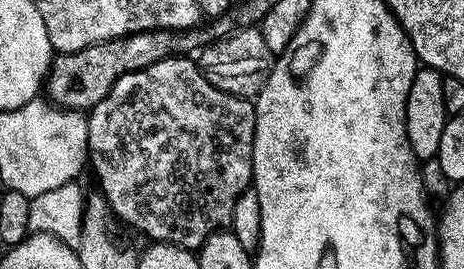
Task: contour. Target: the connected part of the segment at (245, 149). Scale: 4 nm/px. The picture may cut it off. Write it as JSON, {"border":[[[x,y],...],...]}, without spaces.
{"border":[[[174,56],[165,58],[161,62],[151,64],[142,70],[131,72],[123,76],[111,88],[111,92],[98,106],[88,111],[89,145],[88,161],[93,162],[93,170],[101,181],[100,193],[109,201],[109,207],[114,215],[121,218],[133,230],[146,234],[153,242],[169,242],[172,246],[181,246],[184,250],[200,251],[202,244],[213,234],[224,231],[233,225],[233,213],[239,196],[250,189],[253,181],[253,141],[255,140],[255,116],[257,115],[254,103],[247,98],[236,98],[234,94],[223,92],[210,84],[201,71],[200,65],[192,57]]]}

